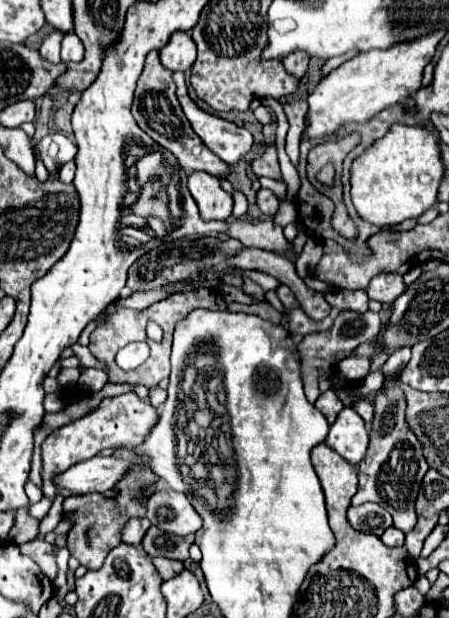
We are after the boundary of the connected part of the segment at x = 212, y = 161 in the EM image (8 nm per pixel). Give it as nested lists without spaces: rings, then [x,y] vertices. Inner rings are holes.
[[[153,50],[147,54],[145,60],[145,68],[137,80],[137,90],[135,90],[135,98],[133,98],[133,106],[131,106],[133,118],[139,124],[139,128],[143,132],[147,132],[159,146],[171,150],[175,154],[175,158],[179,160],[179,164],[183,166],[183,170],[193,172],[193,170],[205,170],[209,174],[215,174],[219,178],[225,178],[231,172],[231,166],[223,160],[219,160],[193,132],[189,120],[185,118],[181,104],[177,100],[175,94],[175,82],[173,82],[173,72],[165,70],[159,62],[159,52]]]

